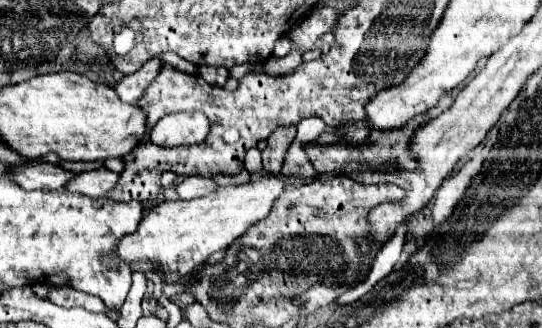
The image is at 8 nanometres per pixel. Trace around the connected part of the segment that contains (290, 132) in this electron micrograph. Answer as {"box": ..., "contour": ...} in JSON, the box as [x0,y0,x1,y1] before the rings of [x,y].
{"box":[261,124,297,174],"contour":[[[291,124],[291,126],[277,128],[273,132],[273,136],[269,136],[267,148],[261,152],[263,154],[263,170],[267,174],[277,174],[281,170],[283,158],[287,154],[287,148],[295,140],[295,134],[297,134],[297,124]]]}

